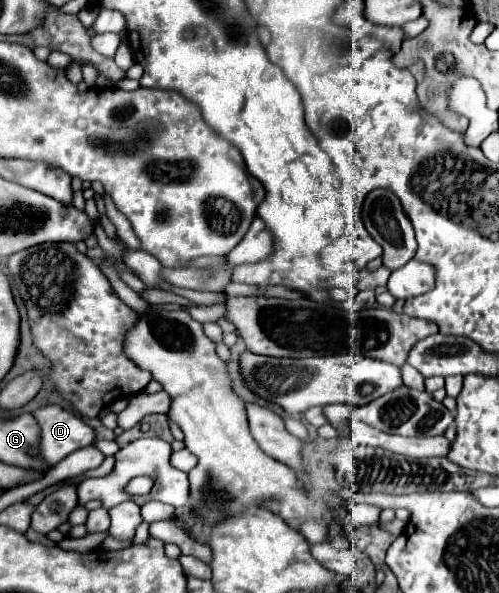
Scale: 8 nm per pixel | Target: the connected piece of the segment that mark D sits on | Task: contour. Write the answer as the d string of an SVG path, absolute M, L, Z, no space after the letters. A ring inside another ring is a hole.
M46 405L32 411L32 415L40 427L40 457L44 457L48 469L70 453L94 445L95 431L74 411Z

